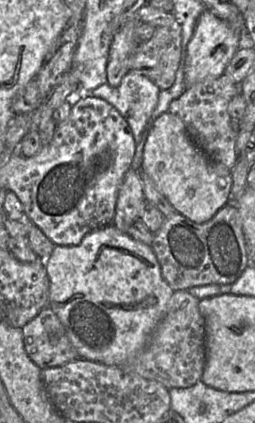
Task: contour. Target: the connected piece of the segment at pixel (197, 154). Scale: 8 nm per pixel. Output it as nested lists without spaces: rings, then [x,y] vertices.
[[[169,112],[161,114],[153,123],[144,145],[141,171],[152,179],[176,212],[197,224],[209,221],[230,203],[230,170],[211,161],[192,139],[184,122]]]

